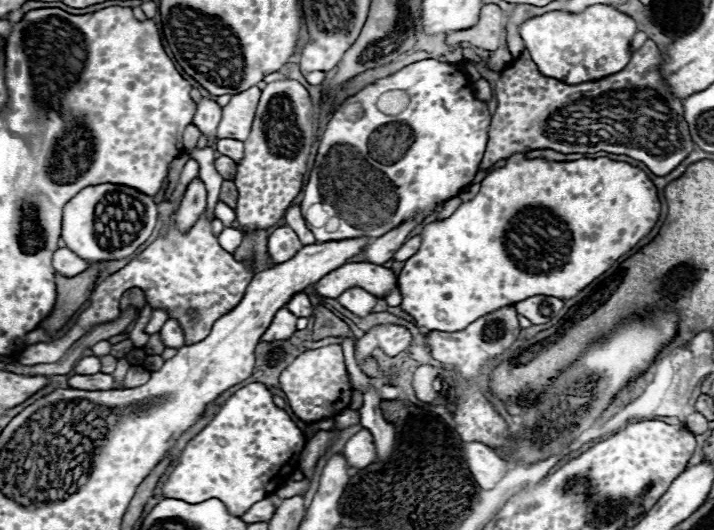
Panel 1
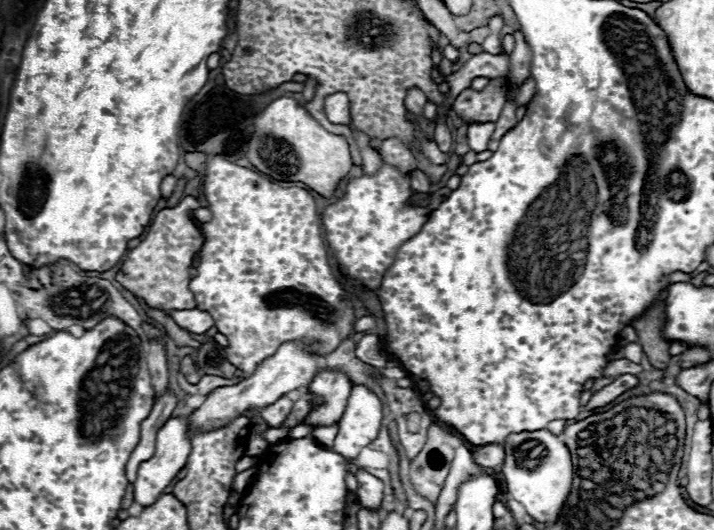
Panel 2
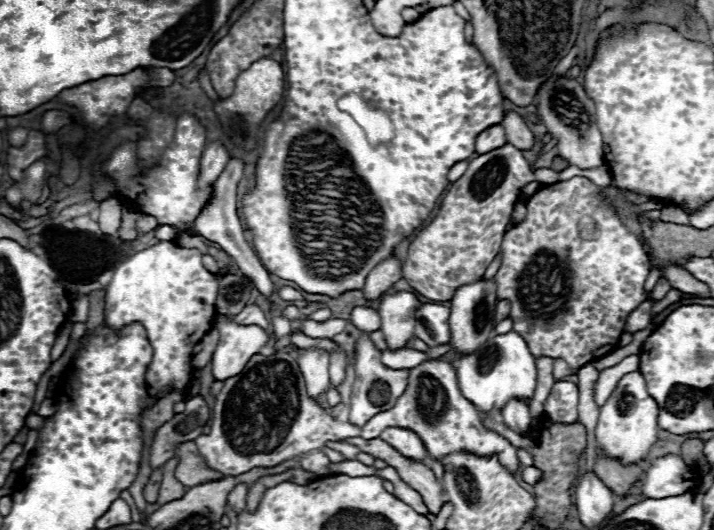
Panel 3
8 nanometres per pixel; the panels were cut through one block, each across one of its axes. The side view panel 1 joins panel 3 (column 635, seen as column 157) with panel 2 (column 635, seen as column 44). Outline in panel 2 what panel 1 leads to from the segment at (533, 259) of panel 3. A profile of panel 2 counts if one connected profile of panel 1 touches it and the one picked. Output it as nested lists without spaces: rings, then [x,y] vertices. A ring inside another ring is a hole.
[[[630,342],[630,344],[626,344],[626,346],[622,346],[622,354],[624,354],[624,358],[628,358],[630,362],[640,362],[640,358],[642,358],[642,346],[638,344],[638,342]]]

